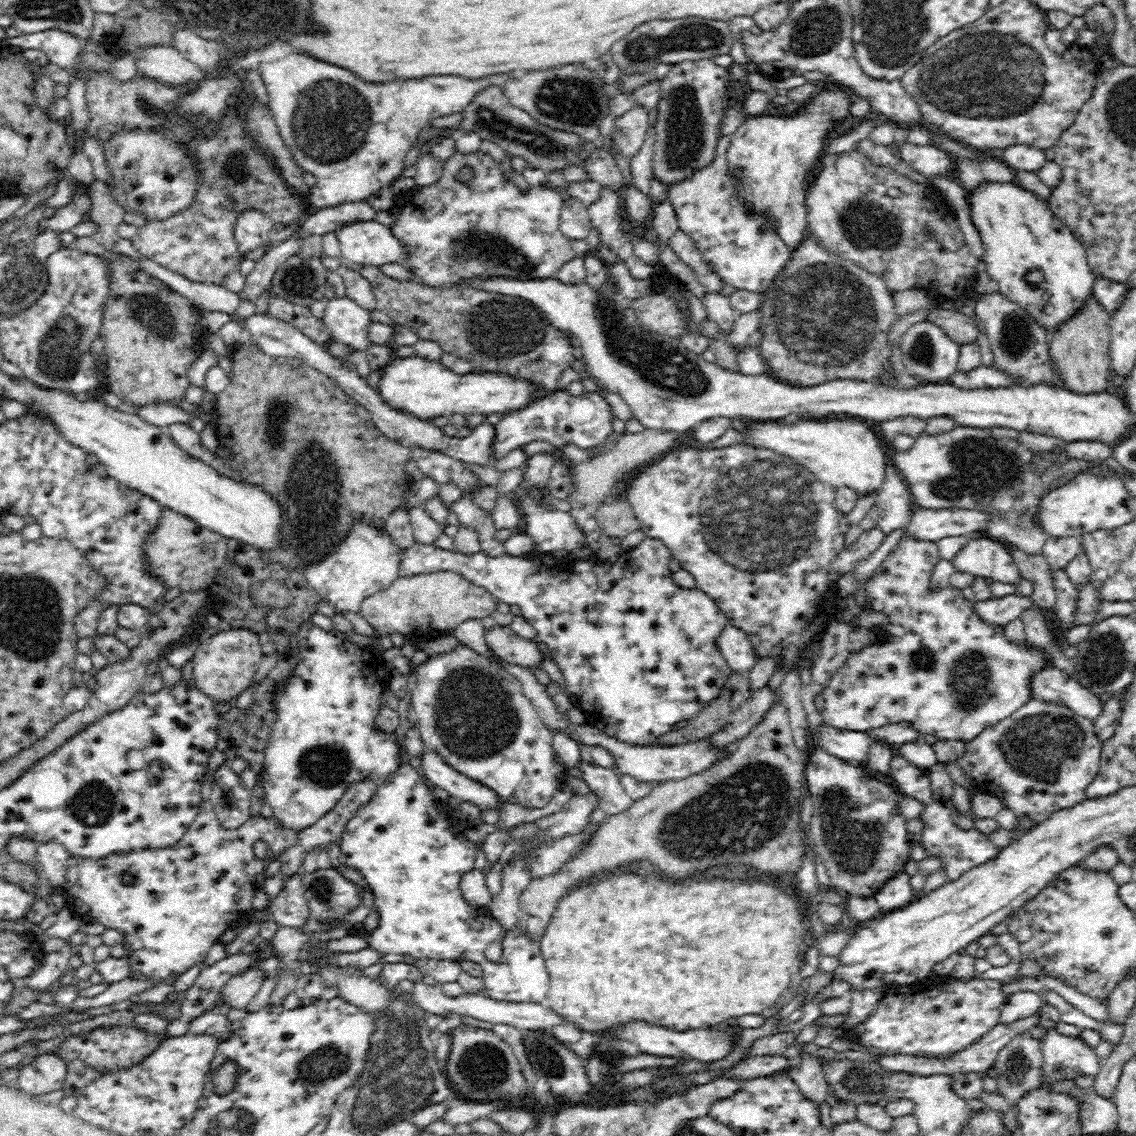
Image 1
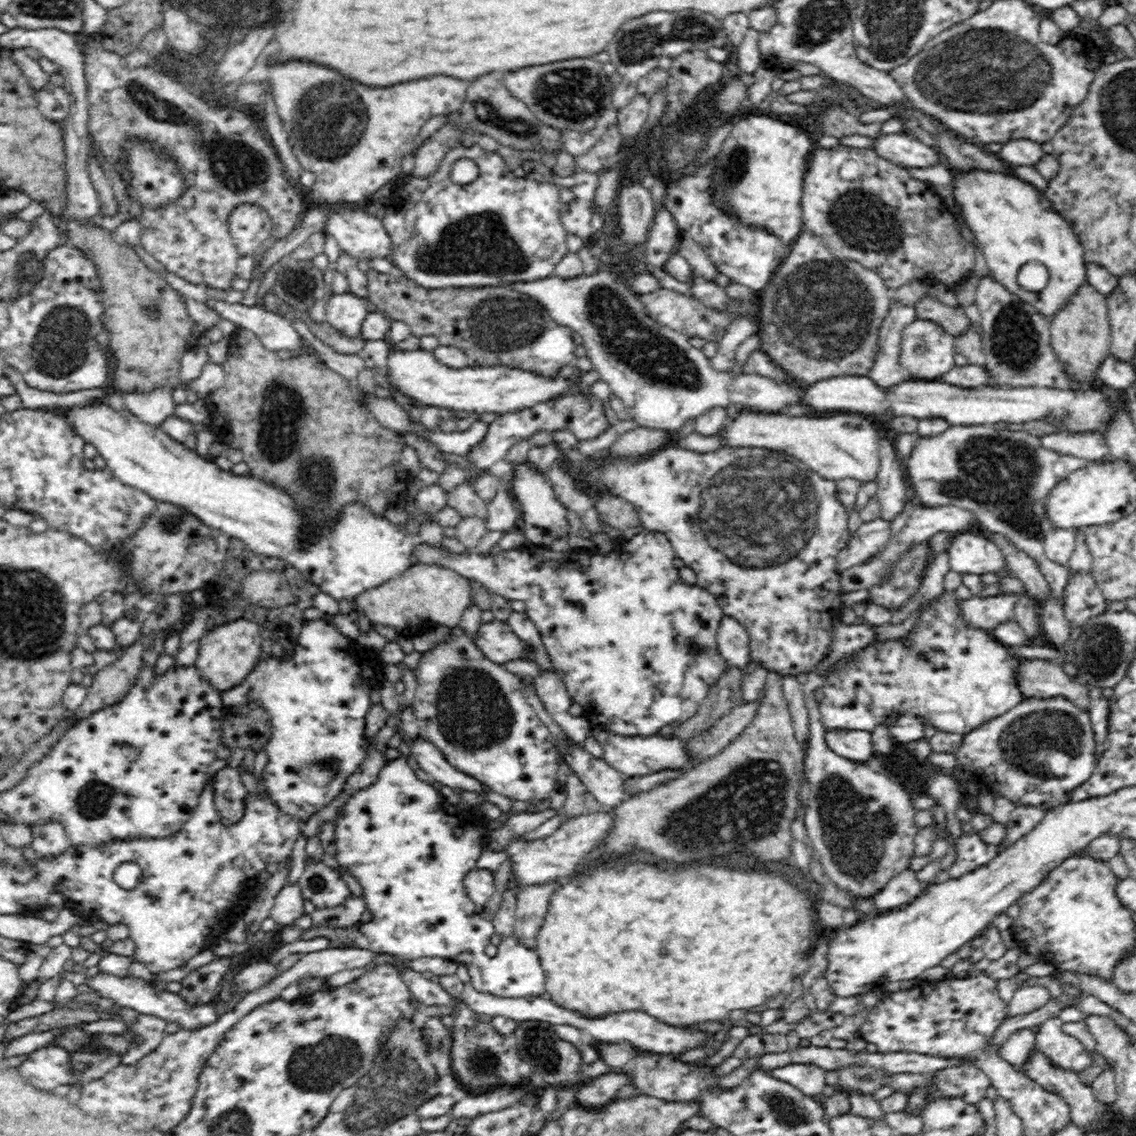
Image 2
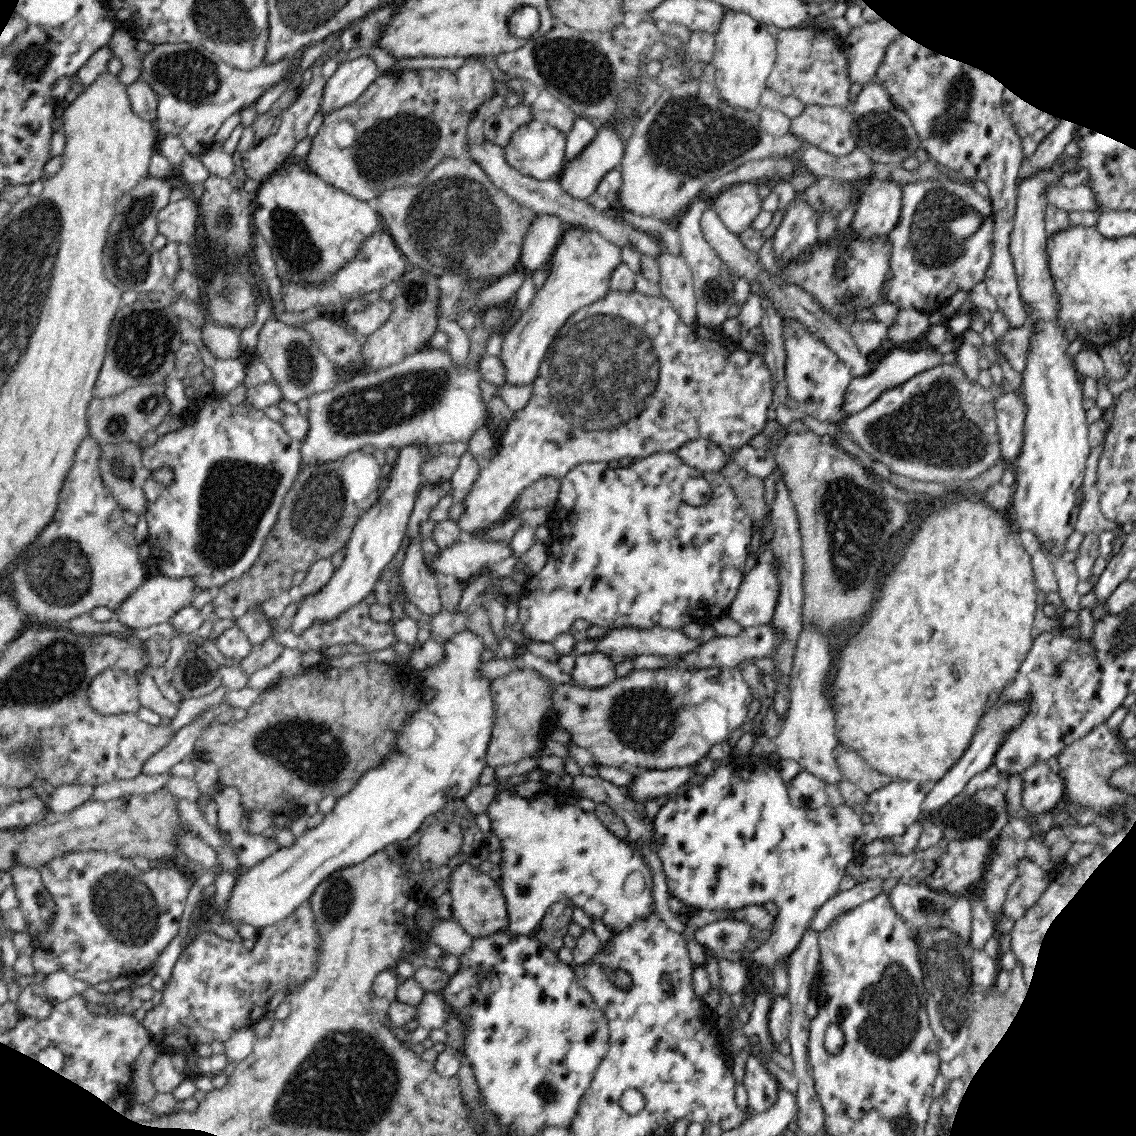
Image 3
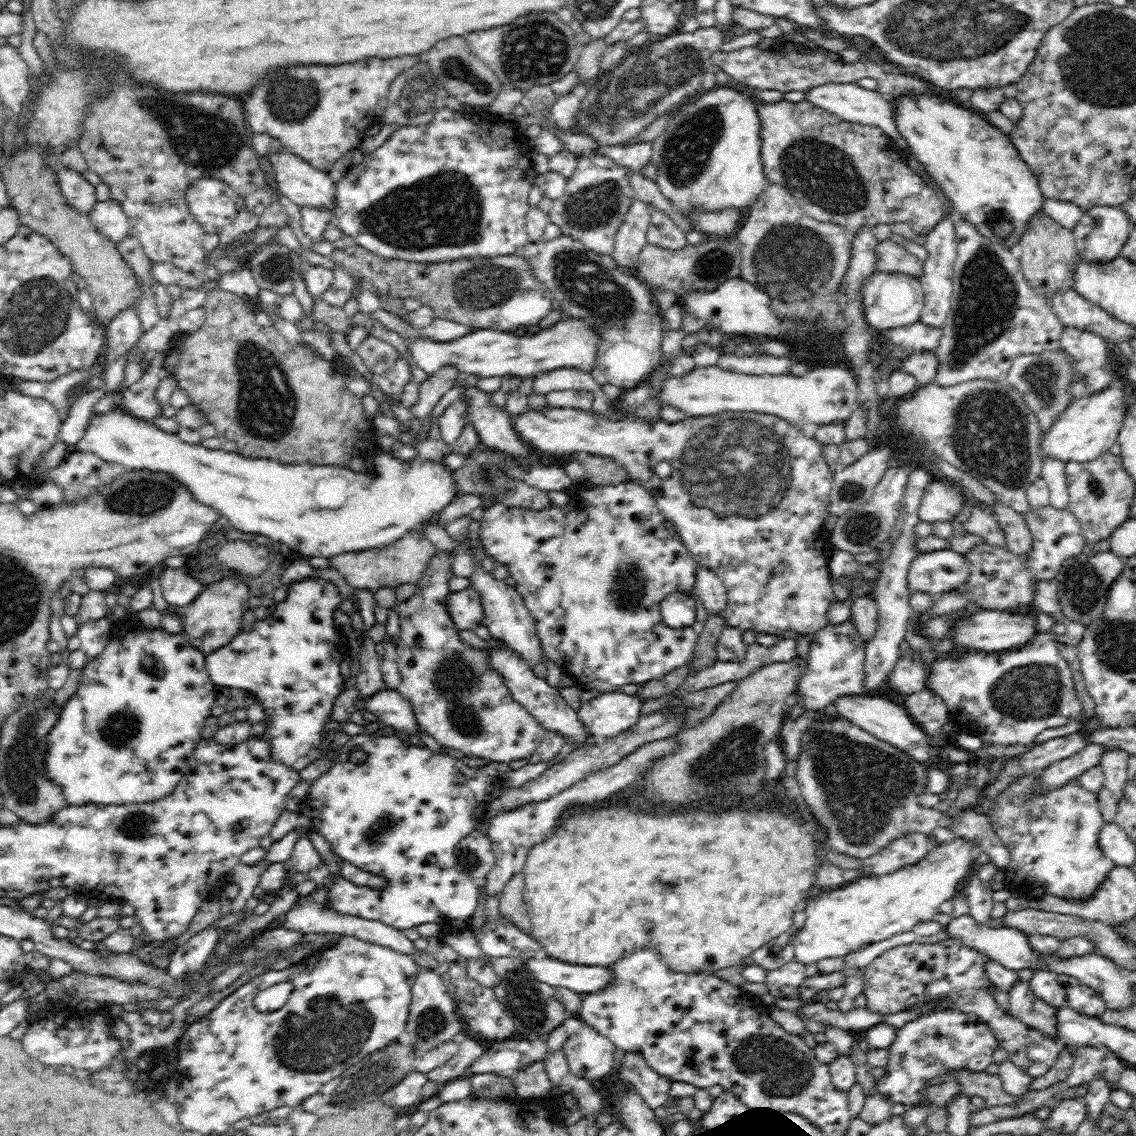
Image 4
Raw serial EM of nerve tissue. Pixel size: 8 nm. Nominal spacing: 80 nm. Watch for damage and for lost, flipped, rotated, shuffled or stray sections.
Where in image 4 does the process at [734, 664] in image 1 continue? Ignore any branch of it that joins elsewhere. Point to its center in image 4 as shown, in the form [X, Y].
[711, 590]

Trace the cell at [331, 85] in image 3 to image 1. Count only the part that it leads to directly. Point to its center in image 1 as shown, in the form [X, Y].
[929, 160]

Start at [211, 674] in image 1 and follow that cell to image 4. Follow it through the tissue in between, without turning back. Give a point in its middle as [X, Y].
[210, 623]

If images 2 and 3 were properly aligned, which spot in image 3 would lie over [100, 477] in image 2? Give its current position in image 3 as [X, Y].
[269, 939]

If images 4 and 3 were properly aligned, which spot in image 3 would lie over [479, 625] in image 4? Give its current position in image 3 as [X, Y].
[608, 672]

